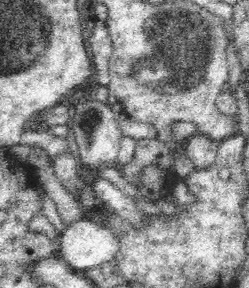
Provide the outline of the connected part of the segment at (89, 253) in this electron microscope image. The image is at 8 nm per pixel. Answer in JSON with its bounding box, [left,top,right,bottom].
[54,215,121,271]

